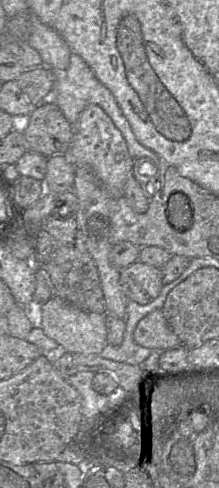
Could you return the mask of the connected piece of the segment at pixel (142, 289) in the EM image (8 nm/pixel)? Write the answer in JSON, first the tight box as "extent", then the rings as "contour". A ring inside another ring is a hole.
{"extent":[120,260,163,305],"contour":[[[137,260],[120,270],[120,284],[128,300],[146,305],[160,294],[163,281],[162,270]]]}

